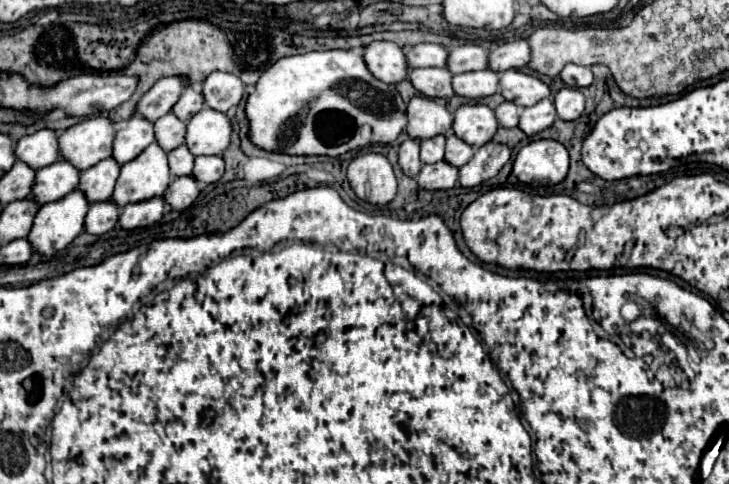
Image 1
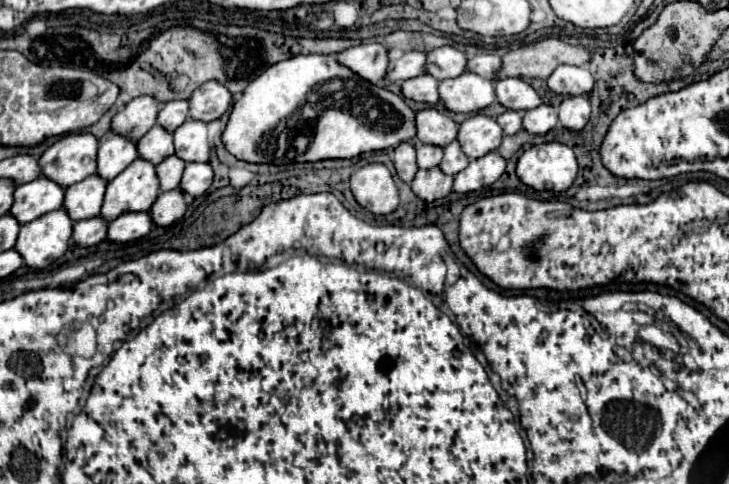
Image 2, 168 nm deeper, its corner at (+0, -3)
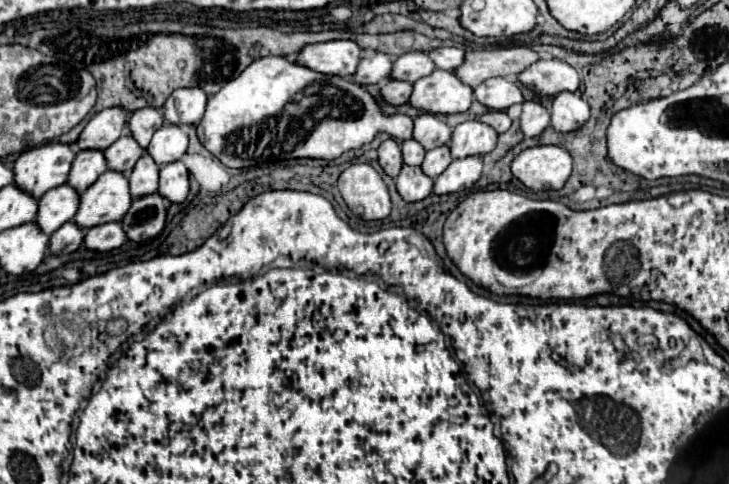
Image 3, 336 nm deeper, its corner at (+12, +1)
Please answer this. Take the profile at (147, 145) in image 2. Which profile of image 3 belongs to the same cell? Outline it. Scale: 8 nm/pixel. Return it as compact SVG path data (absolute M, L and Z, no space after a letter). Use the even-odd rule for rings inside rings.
M122 134L110 148L104 150L104 158L108 162L108 170L112 172L130 172L136 164L136 160L146 154L144 148L140 148L130 134Z

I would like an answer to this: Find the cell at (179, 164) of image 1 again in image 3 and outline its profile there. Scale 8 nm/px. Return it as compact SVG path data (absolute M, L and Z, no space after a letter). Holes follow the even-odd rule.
M142 154L138 158L138 162L132 168L132 174L128 178L130 194L134 200L142 198L144 194L154 194L158 190L158 170L160 168L148 154Z

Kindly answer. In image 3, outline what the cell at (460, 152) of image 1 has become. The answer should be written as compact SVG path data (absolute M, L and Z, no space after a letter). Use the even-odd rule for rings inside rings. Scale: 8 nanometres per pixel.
M440 146L440 148L434 148L430 152L426 152L426 158L422 162L422 170L424 174L428 174L430 178L438 178L446 168L448 164L452 162L450 158L450 148L448 146Z

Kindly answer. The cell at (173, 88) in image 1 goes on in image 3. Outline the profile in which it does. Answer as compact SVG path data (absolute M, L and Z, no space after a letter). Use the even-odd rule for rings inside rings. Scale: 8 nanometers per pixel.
M108 108L90 118L90 122L80 132L76 144L80 150L106 150L116 142L126 128L128 112L122 108Z

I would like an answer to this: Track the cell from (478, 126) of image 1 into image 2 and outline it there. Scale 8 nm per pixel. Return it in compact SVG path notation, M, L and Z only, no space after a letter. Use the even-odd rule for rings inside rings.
M472 114L460 124L458 142L464 154L474 160L492 150L496 150L502 142L502 130L498 122L486 114Z

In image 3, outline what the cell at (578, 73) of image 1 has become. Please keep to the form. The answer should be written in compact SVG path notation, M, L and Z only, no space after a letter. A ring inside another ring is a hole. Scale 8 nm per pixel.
M538 60L516 78L538 96L556 96L564 90L576 92L580 86L578 70L562 60Z

